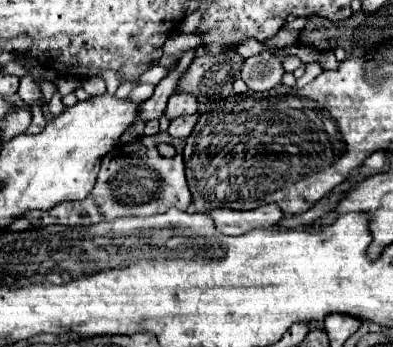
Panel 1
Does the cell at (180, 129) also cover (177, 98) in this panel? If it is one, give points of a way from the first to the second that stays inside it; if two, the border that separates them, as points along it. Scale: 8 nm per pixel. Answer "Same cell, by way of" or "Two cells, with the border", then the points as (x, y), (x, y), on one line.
Two cells, with the border (171, 122), (174, 119), (177, 119), (178, 117), (185, 117), (186, 115), (193, 115), (194, 113), (199, 112)

